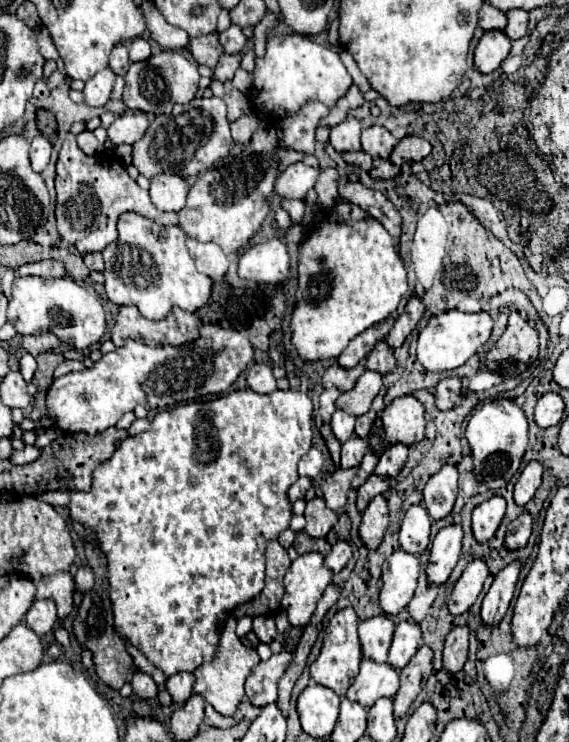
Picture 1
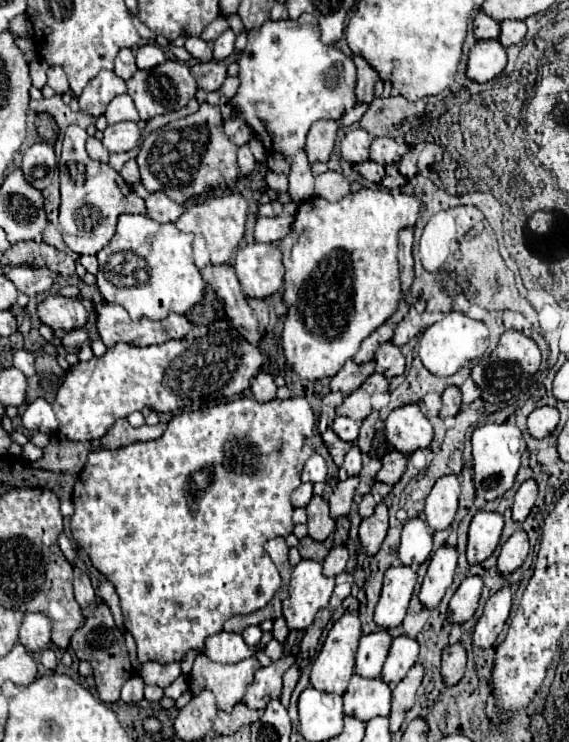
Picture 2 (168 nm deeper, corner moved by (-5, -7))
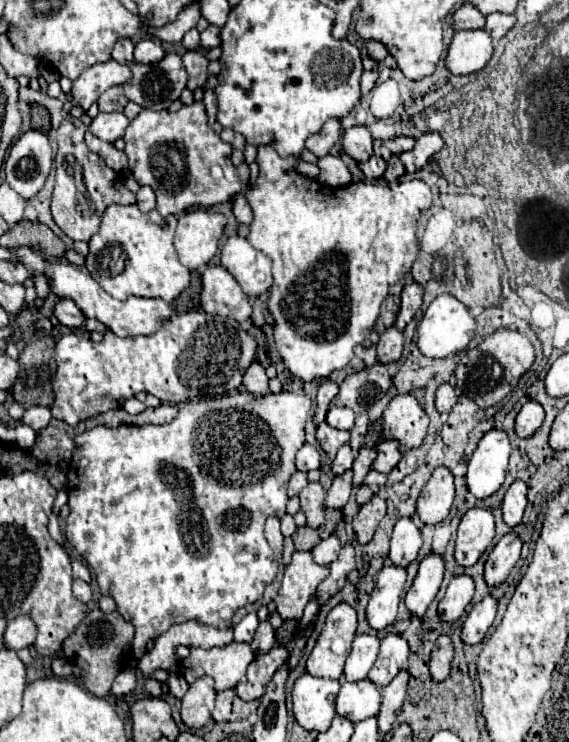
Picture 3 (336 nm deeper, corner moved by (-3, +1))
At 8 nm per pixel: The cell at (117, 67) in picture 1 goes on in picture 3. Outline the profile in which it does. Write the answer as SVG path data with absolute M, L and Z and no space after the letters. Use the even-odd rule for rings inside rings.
M120 39L120 41L114 45L112 59L116 59L118 63L132 63L132 61L134 61L132 51L134 51L134 43L132 43L130 39Z

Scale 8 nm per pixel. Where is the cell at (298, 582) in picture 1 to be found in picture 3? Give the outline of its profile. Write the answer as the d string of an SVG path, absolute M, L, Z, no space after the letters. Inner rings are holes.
M296 551L292 563L284 571L284 579L276 597L276 611L282 619L300 619L308 599L328 577L328 567L314 563L312 553Z

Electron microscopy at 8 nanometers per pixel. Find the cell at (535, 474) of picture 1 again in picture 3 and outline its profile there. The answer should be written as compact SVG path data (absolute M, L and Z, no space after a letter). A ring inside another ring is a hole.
M514 481L502 501L502 519L506 525L516 527L522 521L522 513L526 507L526 483Z

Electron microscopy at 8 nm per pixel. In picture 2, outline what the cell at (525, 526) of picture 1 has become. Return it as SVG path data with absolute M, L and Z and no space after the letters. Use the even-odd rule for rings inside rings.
M518 529L504 545L502 545L502 551L500 551L500 557L498 557L498 571L502 575L508 575L512 571L516 571L528 557L528 551L530 551L530 545L528 545L528 535Z

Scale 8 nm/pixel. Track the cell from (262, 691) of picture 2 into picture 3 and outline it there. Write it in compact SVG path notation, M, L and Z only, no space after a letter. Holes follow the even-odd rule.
M282 645L272 647L264 655L256 655L256 659L248 665L248 679L246 683L238 683L234 689L242 701L254 701L260 699L266 691L266 685L270 683L276 669L288 659L288 651Z

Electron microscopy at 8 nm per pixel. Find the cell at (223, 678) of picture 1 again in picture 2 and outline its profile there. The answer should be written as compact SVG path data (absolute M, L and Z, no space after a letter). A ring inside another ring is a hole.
M200 653L194 659L194 667L188 677L188 687L192 695L210 689L216 695L218 709L230 713L234 705L242 703L246 687L254 679L254 667L260 669L260 661L256 657L248 657L238 663L214 663Z

